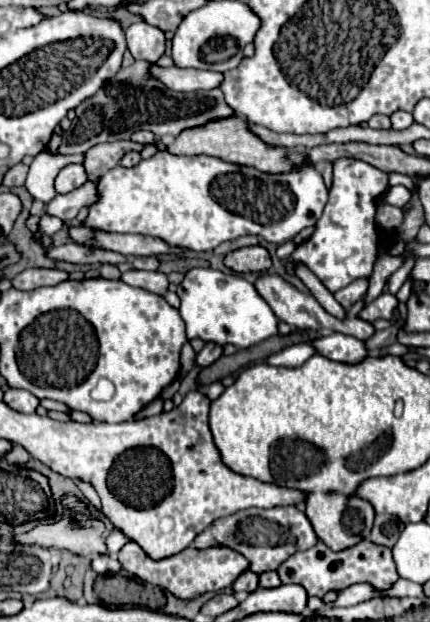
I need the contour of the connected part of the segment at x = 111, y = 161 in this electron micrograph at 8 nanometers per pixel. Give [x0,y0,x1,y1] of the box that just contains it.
[83,140,143,182]

